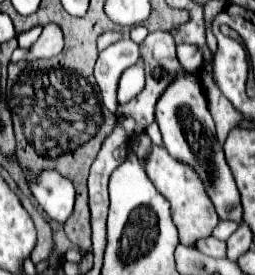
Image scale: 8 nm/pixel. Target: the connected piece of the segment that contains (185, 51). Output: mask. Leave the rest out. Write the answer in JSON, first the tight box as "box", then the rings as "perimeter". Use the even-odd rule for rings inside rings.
{"box":[177,44,203,72],"perimeter":[[[179,44],[177,58],[189,72],[197,72],[203,66],[203,52],[199,52],[193,44]]]}

